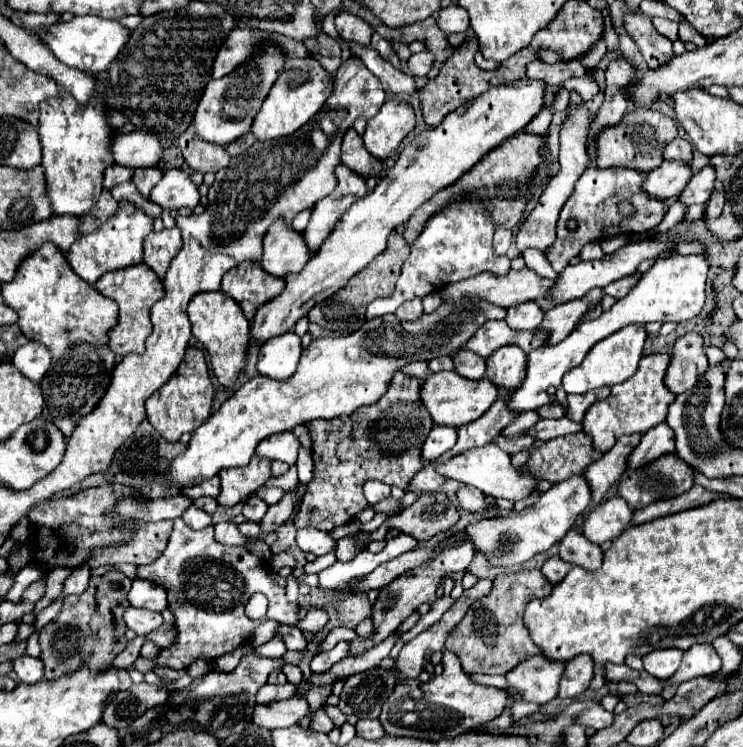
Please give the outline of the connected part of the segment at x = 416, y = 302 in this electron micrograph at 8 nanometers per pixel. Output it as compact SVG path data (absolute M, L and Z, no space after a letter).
M412 299L402 303L396 313L394 313L400 321L416 321L422 317L422 299Z

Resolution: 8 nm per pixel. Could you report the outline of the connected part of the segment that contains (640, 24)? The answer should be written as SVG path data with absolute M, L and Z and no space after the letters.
M628 11L624 15L624 27L638 43L638 47L644 55L644 61L650 69L656 69L656 67L664 65L666 61L670 61L670 57L674 57L672 43L654 29L650 17Z

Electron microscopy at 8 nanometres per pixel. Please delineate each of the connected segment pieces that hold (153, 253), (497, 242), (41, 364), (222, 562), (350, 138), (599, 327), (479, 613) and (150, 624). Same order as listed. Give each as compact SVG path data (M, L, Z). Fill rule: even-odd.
M164 229L160 233L150 233L144 241L144 263L162 279L174 253L182 247L180 229Z
M496 229L494 233L494 253L500 257L500 255L506 255L508 247L512 245L512 231L506 231L506 229Z
M30 341L26 345L22 345L22 349L18 349L18 353L14 353L14 367L28 377L30 381L40 381L44 377L44 373L50 367L50 351L46 345L40 345L38 341Z
M182 519L174 521L174 531L162 557L150 565L138 567L138 577L166 585L170 593L170 611L176 615L176 641L168 649L162 649L152 661L138 657L134 667L142 673L152 671L156 665L186 669L194 659L216 661L220 655L250 641L256 621L244 615L244 607L252 593L264 593L268 597L268 617L298 617L298 603L286 599L284 587L270 579L268 569L258 557L246 553L242 547L220 545L214 539L212 527L194 531Z
M350 127L342 139L342 163L362 177L382 173L382 163L366 151L362 137L356 133L354 127Z
M672 255L668 259L658 259L630 289L630 293L622 299L618 299L608 311L604 311L598 319L584 321L578 329L574 329L564 341L552 347L534 349L528 353L528 375L526 381L510 395L506 401L508 411L512 413L524 413L524 411L536 411L538 407L546 405L544 395L550 387L560 387L562 377L572 367L580 365L586 353L596 345L598 341L606 339L608 335L624 329L632 323L650 323L650 321L674 321L684 323L692 317L696 317L704 307L704 287L706 287L706 273L708 273L708 257L706 255Z
M540 569L518 571L512 575L500 575L492 581L492 589L486 597L476 599L466 617L454 627L446 639L446 649L452 651L466 673L504 675L518 663L538 655L538 647L526 633L522 613L532 599L542 599L552 592L552 585Z
M130 607L124 613L124 621L126 621L128 629L136 631L136 635L148 635L150 631L158 629L164 623L160 613L148 611L148 609L138 609L138 607Z

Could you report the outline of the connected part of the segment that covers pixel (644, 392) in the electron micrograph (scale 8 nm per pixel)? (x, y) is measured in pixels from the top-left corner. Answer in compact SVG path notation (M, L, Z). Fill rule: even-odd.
M654 353L654 355L644 355L640 359L638 373L630 379L624 381L622 385L614 385L610 395L602 401L596 401L584 415L582 427L584 433L588 433L594 439L594 449L600 453L606 453L612 449L614 439L622 435L632 435L632 433L646 433L648 429L656 427L666 419L668 405L674 401L674 393L670 393L664 387L664 373L666 365L670 363L668 353Z

